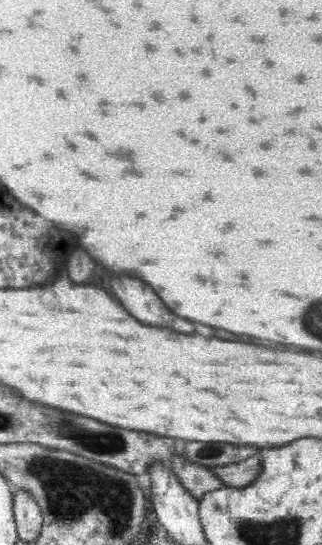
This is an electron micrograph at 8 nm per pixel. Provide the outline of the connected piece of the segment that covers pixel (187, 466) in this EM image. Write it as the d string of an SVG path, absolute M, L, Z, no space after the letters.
M175 439L175 454L171 457L170 467L175 471L180 482L188 489L197 501L206 492L222 489L227 485L206 466L197 466L186 460L185 456L180 456L180 451L185 447L185 439Z

